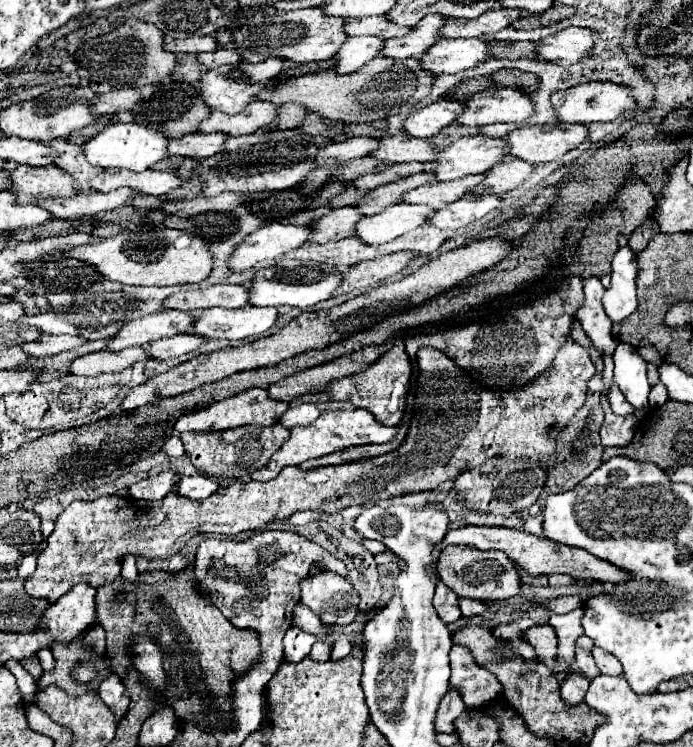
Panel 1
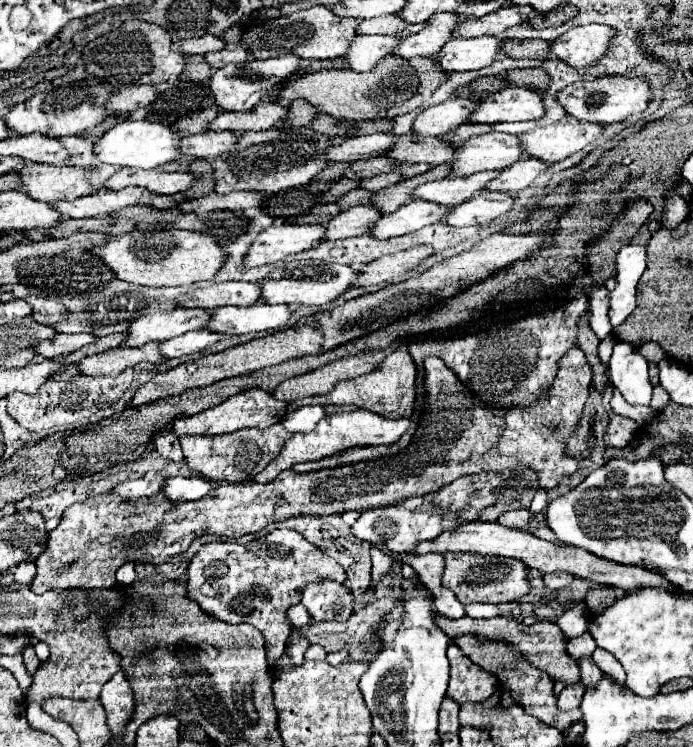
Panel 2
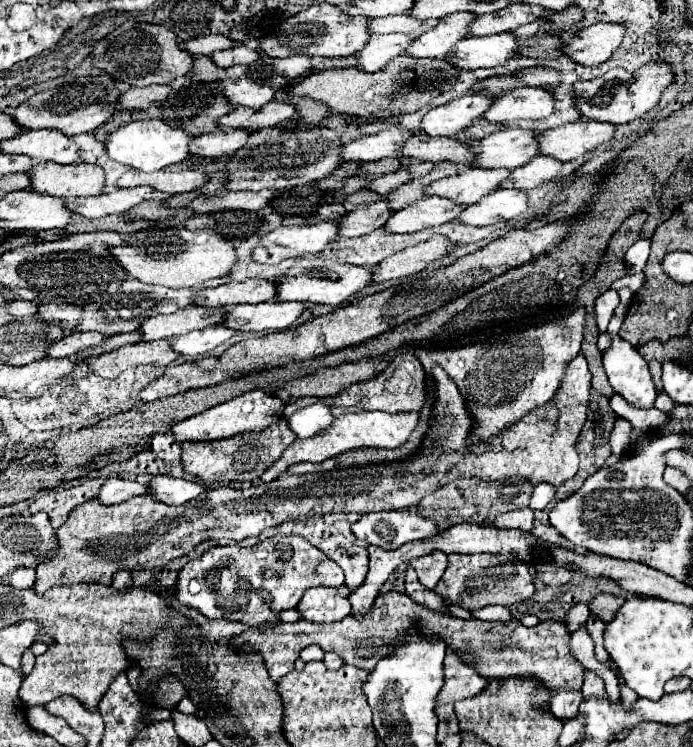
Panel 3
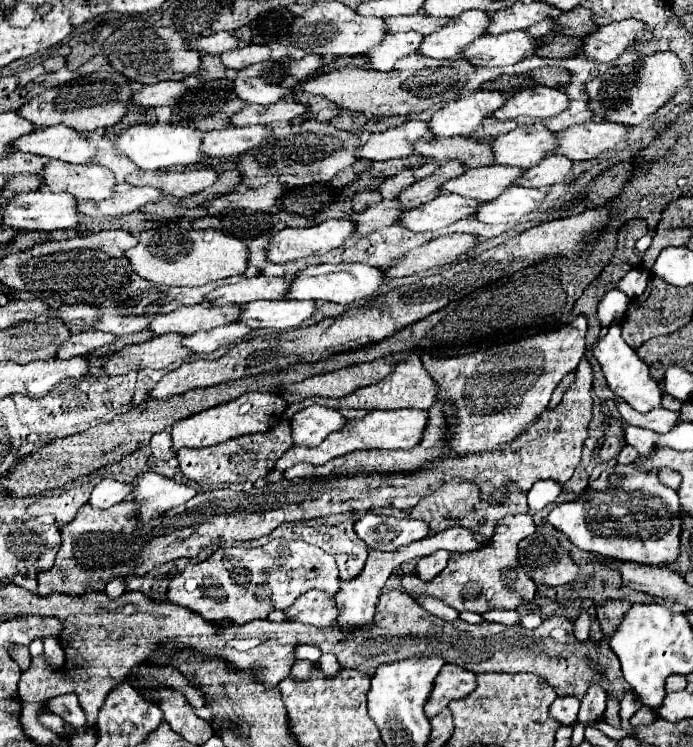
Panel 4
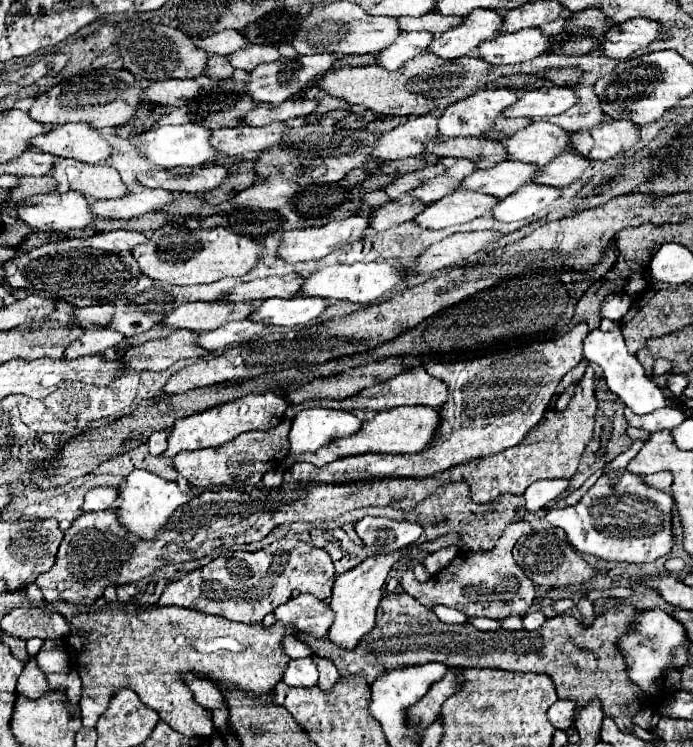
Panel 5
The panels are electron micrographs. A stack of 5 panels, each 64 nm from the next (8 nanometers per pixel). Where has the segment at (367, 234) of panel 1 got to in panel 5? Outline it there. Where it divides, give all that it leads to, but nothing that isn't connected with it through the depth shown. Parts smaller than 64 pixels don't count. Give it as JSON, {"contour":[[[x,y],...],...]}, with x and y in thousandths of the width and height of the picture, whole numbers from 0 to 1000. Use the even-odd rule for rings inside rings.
{"contour":[[[658,254],[649,262],[620,273],[606,289],[597,292],[609,305],[644,305],[658,300],[672,300],[684,292],[701,289],[713,273],[722,270],[716,262],[696,262],[693,257],[667,257]]]}

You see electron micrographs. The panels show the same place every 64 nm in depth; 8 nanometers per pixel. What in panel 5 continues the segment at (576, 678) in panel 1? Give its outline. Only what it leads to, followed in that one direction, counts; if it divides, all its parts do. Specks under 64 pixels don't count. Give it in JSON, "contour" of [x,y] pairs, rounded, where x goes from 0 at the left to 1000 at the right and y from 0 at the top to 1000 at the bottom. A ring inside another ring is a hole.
{"contour":[[[802,937],[791,948],[791,964],[799,969],[805,977],[820,977],[825,972],[825,953],[828,953],[828,940],[825,937]]]}

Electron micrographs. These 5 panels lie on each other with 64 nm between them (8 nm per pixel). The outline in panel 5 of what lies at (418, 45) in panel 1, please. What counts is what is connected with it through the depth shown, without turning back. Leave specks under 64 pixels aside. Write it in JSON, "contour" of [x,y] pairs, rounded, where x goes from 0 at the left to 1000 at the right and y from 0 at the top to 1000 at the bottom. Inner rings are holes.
{"contour":[[[684,13],[672,21],[670,32],[629,46],[620,59],[620,70],[646,80],[672,75],[684,70],[693,56],[722,48],[722,32],[727,32],[727,24],[716,13]]]}

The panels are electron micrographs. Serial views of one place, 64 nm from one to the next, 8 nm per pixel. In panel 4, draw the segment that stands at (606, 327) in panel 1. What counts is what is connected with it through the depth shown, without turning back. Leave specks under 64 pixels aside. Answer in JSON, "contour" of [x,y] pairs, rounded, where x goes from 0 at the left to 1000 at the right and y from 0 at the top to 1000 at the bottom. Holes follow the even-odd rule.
{"contour":[[[892,386],[880,388],[877,394],[872,394],[872,399],[863,407],[866,434],[869,436],[880,436],[892,426],[898,426],[900,418],[906,415],[906,407],[909,407],[909,399],[900,391],[895,391]]]}

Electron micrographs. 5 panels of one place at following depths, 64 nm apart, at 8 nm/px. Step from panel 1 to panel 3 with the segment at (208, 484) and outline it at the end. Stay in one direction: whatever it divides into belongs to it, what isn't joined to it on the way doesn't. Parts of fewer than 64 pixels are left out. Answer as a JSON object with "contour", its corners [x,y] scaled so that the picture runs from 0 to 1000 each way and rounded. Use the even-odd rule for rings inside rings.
{"contour":[[[219,637],[219,643],[214,645],[214,664],[237,675],[266,675],[289,664],[294,656],[297,651],[291,651],[289,645],[271,645],[245,637]]]}

